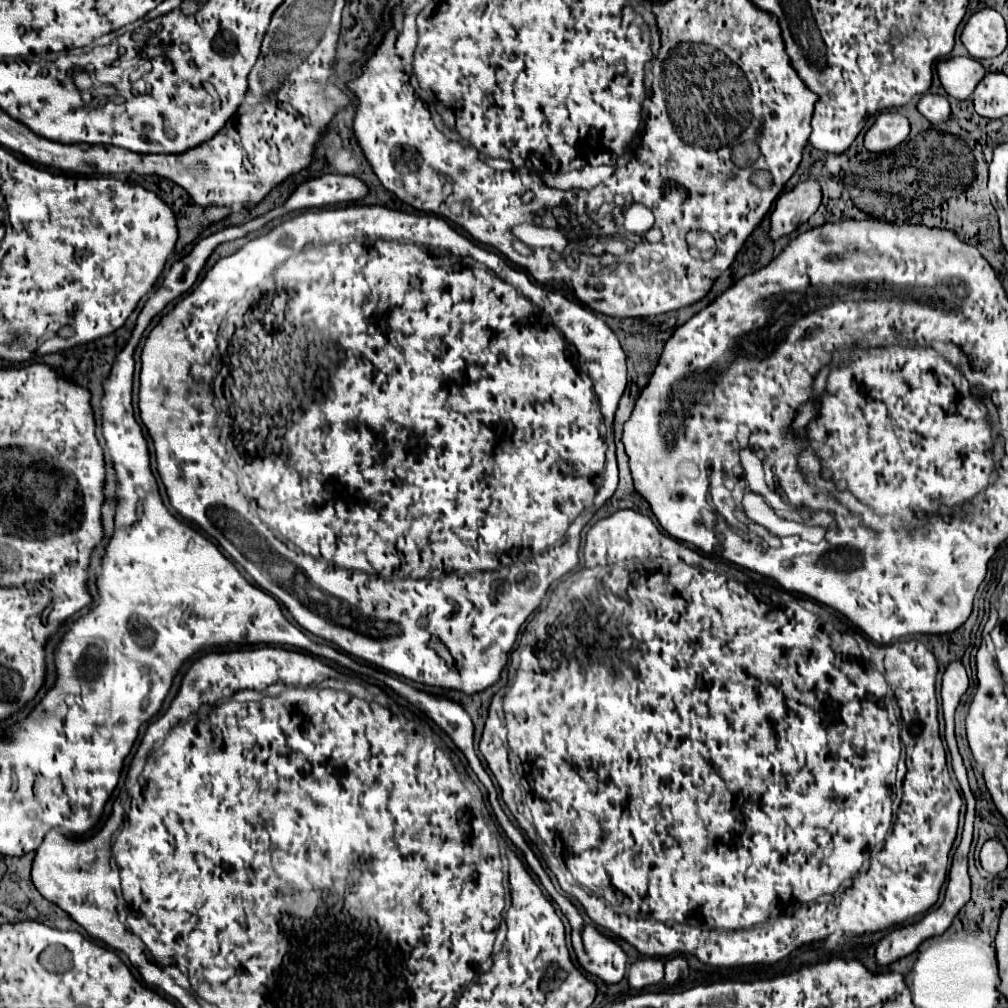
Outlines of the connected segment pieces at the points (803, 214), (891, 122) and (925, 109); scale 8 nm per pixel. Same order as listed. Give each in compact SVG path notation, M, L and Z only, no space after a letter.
M812 180L800 182L794 190L782 194L776 200L774 210L770 214L768 238L778 240L794 232L800 224L804 224L818 210L820 200L822 200L820 186Z
M882 112L874 126L864 136L864 146L868 152L882 154L890 151L890 148L904 142L910 134L910 124L906 116L898 112Z
M926 94L918 102L918 112L930 122L930 124L940 124L950 118L950 104L944 96L938 94Z

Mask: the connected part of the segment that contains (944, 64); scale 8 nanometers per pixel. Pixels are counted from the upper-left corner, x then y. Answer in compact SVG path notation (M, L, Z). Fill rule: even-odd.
M948 58L938 64L940 82L944 90L956 100L970 98L984 74L984 66L974 58Z

